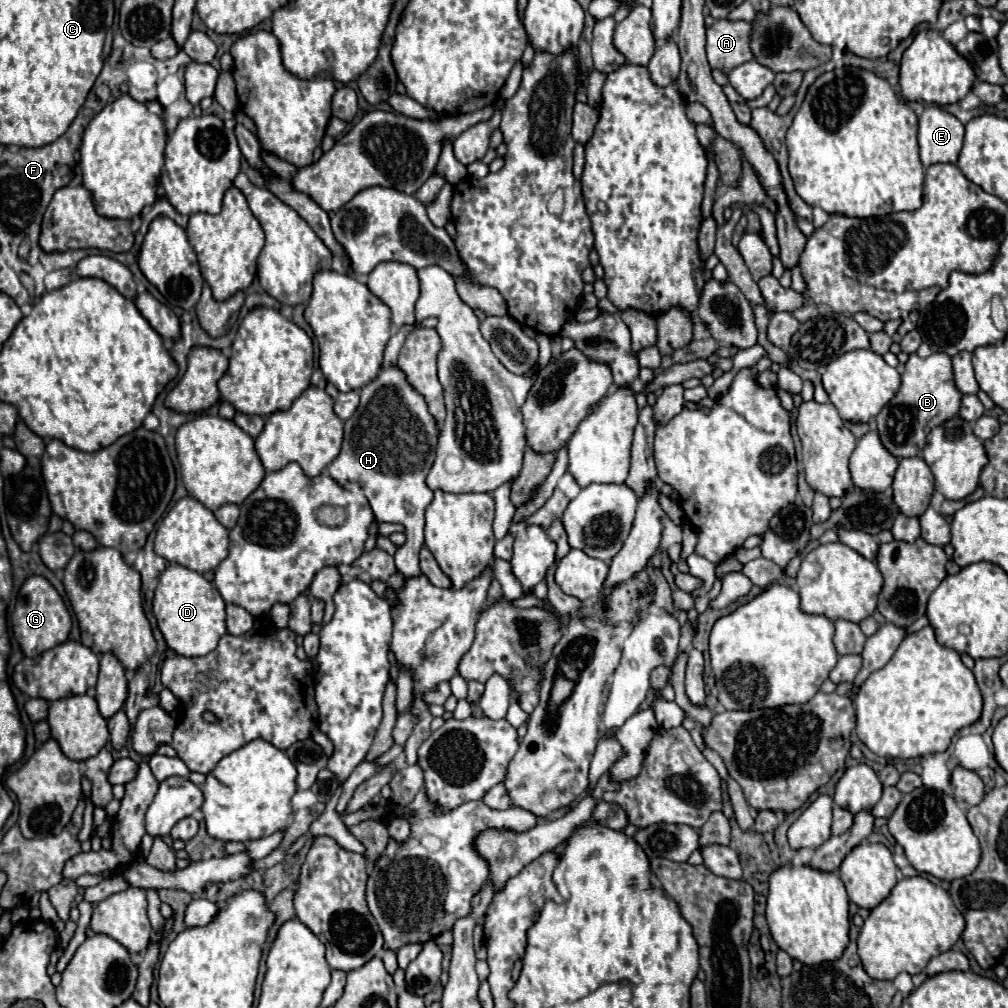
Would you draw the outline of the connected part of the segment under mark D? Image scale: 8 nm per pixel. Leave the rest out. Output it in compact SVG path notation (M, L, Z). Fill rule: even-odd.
M178 563L168 565L160 573L152 611L168 647L184 657L208 655L216 649L220 637L226 633L226 611L220 591L216 591L216 587L206 581L204 575Z

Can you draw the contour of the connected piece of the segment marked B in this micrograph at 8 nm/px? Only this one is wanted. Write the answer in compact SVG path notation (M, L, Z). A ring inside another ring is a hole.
M936 351L930 357L922 359L916 353L912 353L904 365L902 385L898 393L876 417L876 427L884 447L898 459L920 455L930 429L958 415L960 401L962 401L962 393L954 383L950 355Z

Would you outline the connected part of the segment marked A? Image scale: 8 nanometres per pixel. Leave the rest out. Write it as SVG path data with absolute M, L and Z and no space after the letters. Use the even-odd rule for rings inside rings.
M716 21L706 29L706 55L712 69L730 73L734 67L752 59L748 47L752 23L748 21Z

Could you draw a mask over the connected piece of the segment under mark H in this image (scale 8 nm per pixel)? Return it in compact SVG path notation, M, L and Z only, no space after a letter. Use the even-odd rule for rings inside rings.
M390 365L380 371L380 375L370 381L362 391L360 391L360 407L356 413L344 421L344 445L340 455L330 463L328 473L342 483L344 487L364 487L372 489L376 493L370 493L370 505L374 509L376 521L384 523L402 523L406 527L406 543L398 549L394 555L396 567L400 573L406 577L416 577L420 575L420 549L424 545L424 511L432 501L432 491L426 485L426 475L432 469L434 455L436 455L436 443L438 443L438 429L436 429L436 419L428 411L426 399L408 383L404 371L400 367Z

